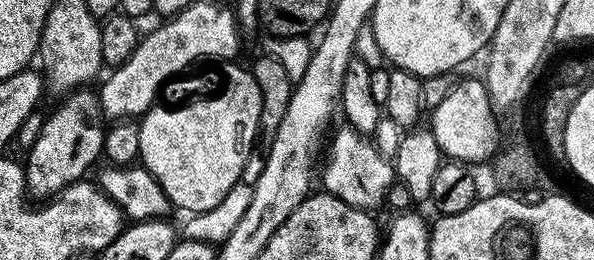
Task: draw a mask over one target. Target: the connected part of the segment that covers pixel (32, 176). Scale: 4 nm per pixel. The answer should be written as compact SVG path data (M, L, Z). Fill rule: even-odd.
M76 90L65 96L56 106L55 113L48 115L41 128L37 142L26 153L25 171L27 173L27 191L32 197L54 198L70 186L80 183L91 167L96 167L95 159L103 156L103 137L105 135L105 117L99 105L98 95L91 90Z

